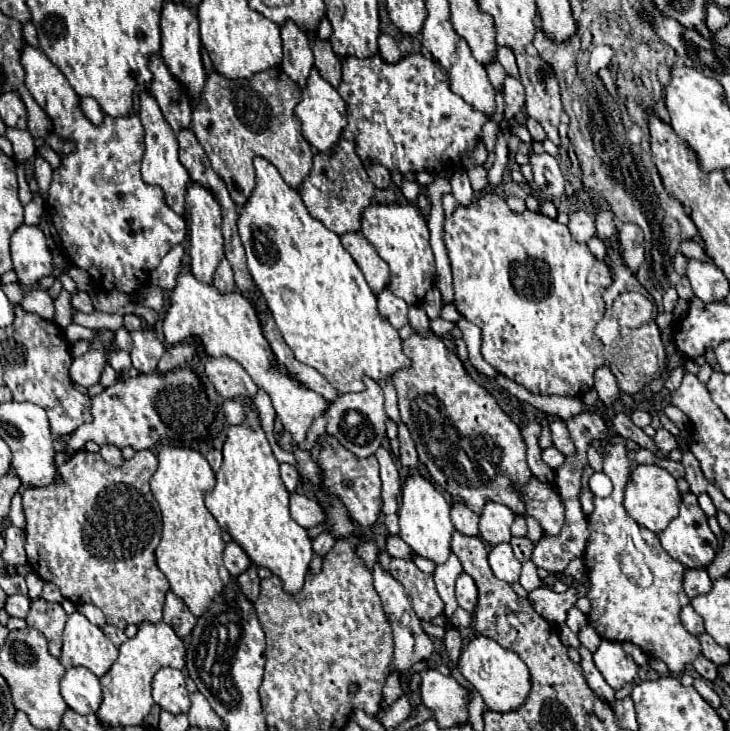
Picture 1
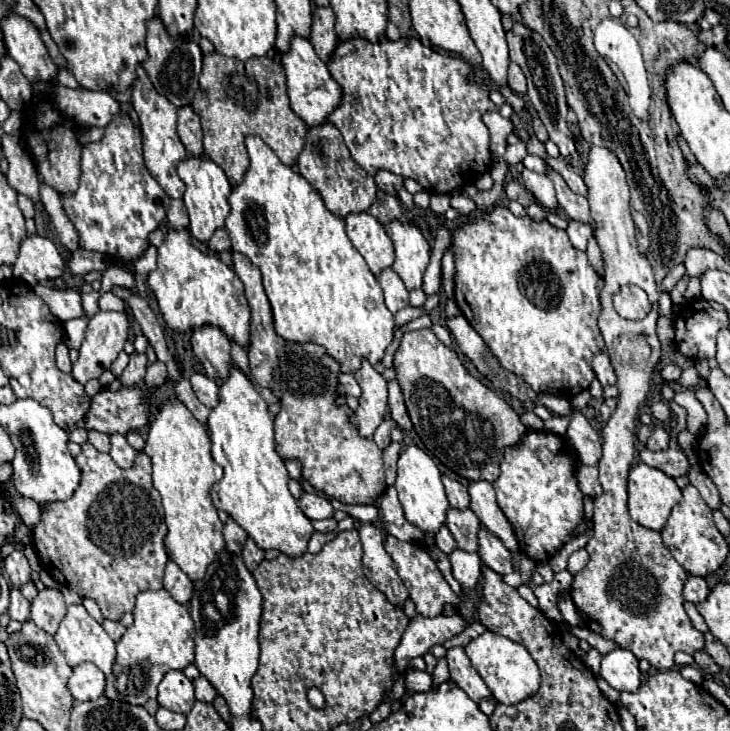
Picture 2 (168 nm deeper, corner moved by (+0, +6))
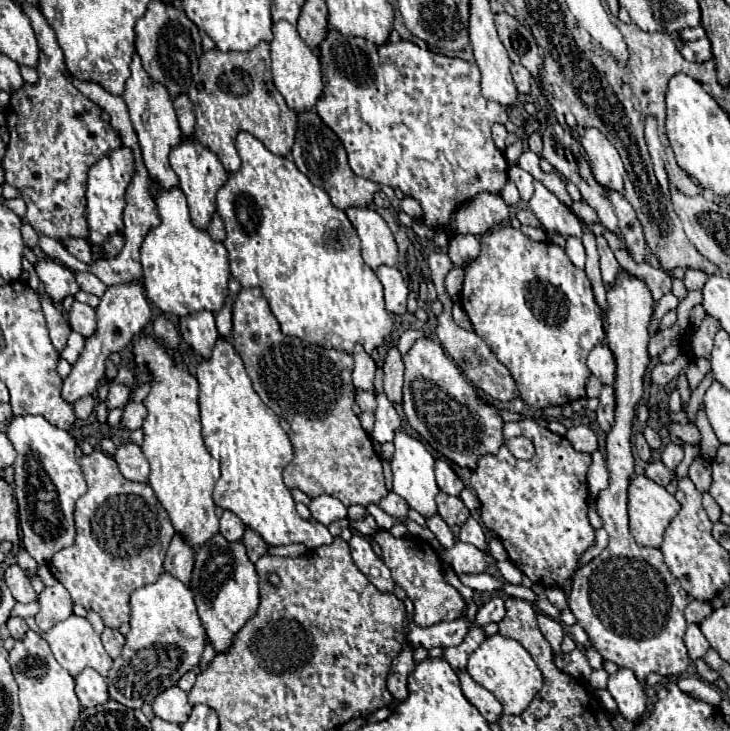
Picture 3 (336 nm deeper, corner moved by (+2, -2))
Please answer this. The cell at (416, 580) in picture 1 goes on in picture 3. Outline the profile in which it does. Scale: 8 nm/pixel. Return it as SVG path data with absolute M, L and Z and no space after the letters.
M381 530L375 534L375 542L381 548L381 558L385 566L391 570L395 584L399 584L415 604L415 614L413 614L415 626L425 628L443 620L451 622L461 616L465 608L465 600L459 594L459 590L455 590L449 582L445 582L443 564L427 540L415 538L415 536L395 538L391 532Z

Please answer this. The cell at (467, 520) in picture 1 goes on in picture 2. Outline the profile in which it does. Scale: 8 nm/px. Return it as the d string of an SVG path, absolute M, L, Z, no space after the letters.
M443 476L443 486L445 486L445 494L447 494L451 508L455 508L455 510L467 510L469 508L471 500L469 500L467 488L463 484L459 484L457 480L451 480L449 476Z

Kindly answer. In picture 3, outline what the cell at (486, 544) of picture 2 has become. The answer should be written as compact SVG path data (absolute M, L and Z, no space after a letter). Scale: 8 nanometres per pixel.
M469 516L467 522L461 526L457 538L461 542L469 542L469 544L477 546L479 550L487 550L487 538L485 538L485 532L483 532L483 526L473 516Z

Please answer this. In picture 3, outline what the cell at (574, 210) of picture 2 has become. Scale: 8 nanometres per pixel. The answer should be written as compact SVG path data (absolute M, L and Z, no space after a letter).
M597 236L597 248L601 254L601 276L603 276L603 284L609 288L615 284L615 280L621 276L623 268L619 266L615 254L611 252L607 240L603 236Z

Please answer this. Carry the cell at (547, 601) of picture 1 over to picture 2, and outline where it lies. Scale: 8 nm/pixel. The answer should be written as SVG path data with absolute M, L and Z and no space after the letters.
M559 598L559 600L557 600L557 608L559 608L563 620L565 620L569 626L581 624L581 616L579 616L579 612L577 612L577 608L575 608L575 604L573 604L571 598Z

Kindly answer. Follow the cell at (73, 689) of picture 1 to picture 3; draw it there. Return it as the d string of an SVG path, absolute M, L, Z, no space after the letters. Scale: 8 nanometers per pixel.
M85 668L79 676L75 676L75 692L85 708L93 708L109 700L107 680L93 668Z

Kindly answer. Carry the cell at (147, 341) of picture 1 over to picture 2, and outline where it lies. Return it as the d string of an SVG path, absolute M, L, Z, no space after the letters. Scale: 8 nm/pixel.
M131 354L131 362L127 364L127 368L123 370L123 374L119 376L119 380L123 382L123 386L137 386L143 382L147 372L147 358L145 354Z

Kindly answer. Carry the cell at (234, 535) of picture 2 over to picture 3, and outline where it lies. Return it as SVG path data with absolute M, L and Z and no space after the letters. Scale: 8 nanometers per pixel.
M225 510L223 516L219 518L219 532L229 540L229 542L235 542L243 536L243 530L245 530L245 524L237 518L237 514L233 514L231 510Z

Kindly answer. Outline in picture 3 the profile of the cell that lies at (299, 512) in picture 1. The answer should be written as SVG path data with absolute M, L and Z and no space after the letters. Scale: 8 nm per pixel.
M321 494L321 496L313 498L309 504L309 510L311 510L313 518L325 526L347 516L347 508L337 498L333 498L329 494Z

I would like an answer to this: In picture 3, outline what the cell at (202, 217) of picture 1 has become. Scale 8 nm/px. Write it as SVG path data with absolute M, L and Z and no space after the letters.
M183 136L181 142L171 150L169 160L171 160L171 168L179 176L179 188L187 196L189 214L191 214L193 222L199 228L205 228L211 220L211 214L215 212L215 194L227 180L227 172L225 172L221 160L209 148L201 146L195 136Z

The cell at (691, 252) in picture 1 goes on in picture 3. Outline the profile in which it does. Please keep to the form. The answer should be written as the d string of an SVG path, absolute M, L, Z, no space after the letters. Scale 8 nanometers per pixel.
M687 270L683 282L685 282L687 290L701 290L703 284L707 282L707 278L709 278L709 276L707 276L705 272L701 272L701 270Z

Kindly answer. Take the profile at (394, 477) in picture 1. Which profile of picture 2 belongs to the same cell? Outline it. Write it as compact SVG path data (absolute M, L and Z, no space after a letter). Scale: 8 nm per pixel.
M383 422L377 430L375 430L375 436L373 436L373 440L375 440L375 444L379 446L379 450L385 450L389 444L391 444L391 438L389 438L389 422Z

